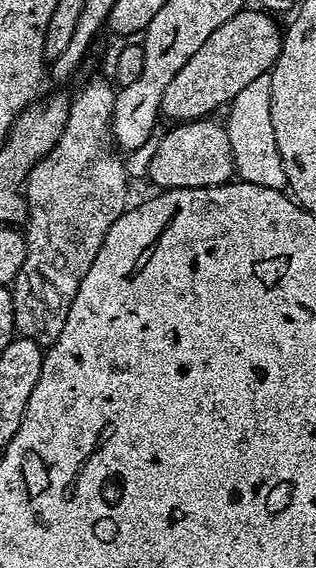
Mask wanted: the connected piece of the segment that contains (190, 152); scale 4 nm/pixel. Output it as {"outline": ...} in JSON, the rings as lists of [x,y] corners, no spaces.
{"outline":[[[201,119],[176,123],[168,134],[160,138],[154,157],[150,161],[147,180],[152,180],[157,190],[197,189],[226,185],[236,172],[234,155],[230,151],[230,135],[223,124],[215,119]]]}

